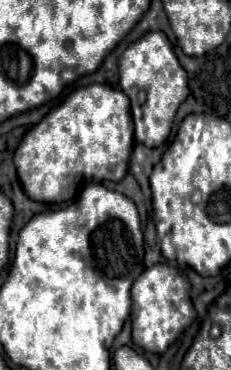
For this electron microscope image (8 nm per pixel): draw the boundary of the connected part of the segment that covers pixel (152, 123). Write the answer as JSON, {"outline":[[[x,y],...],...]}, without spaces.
{"outline":[[[147,32],[141,40],[133,42],[119,60],[119,84],[123,92],[131,98],[131,114],[134,122],[136,143],[149,148],[165,144],[175,112],[179,104],[187,98],[187,74],[181,68],[177,56],[173,54],[171,42],[163,32]]]}

